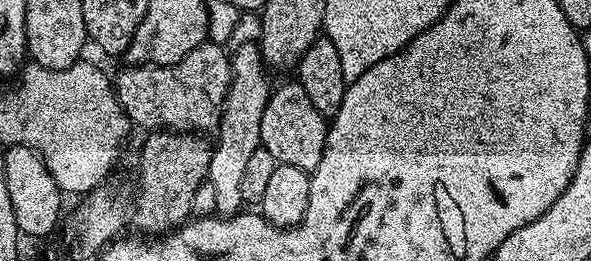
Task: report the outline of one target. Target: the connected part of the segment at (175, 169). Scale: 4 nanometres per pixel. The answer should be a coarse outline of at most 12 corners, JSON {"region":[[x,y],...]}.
{"region":[[153,130],[131,224],[160,238],[193,216],[210,141]]}

